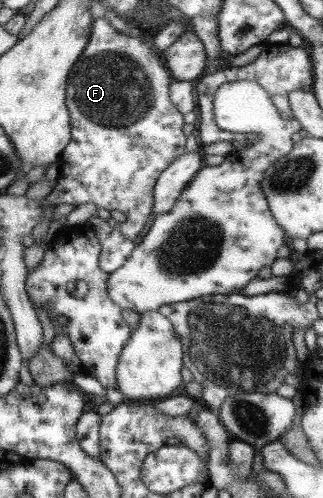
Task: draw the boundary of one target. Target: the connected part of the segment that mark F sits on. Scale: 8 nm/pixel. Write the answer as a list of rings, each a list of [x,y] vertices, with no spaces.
[[[105,17],[92,18],[88,41],[67,74],[64,103],[70,120],[70,140],[57,161],[60,172],[55,188],[46,197],[53,207],[91,203],[97,209],[125,214],[126,219],[118,229],[131,241],[141,232],[152,212],[155,181],[185,152],[182,114],[169,100],[171,76],[150,47],[141,37],[116,31]]]

